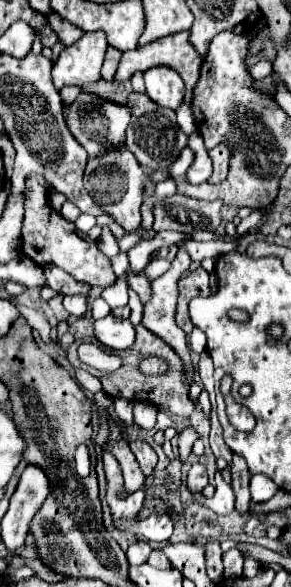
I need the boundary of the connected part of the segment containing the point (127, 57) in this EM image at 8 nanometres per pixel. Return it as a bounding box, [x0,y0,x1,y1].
[115,31,201,101]

